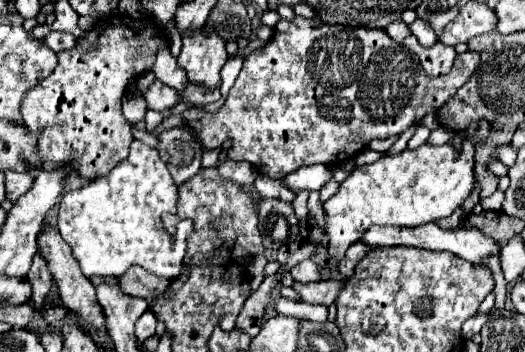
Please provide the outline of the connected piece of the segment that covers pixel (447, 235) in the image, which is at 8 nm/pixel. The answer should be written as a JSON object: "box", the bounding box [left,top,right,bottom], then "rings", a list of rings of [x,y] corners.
{"box":[364,224,507,309],"rings":[[[424,224],[424,226],[416,226],[416,228],[400,228],[400,226],[376,226],[376,228],[370,228],[366,234],[364,234],[364,242],[370,244],[370,246],[412,246],[412,248],[424,248],[424,250],[446,250],[446,252],[452,252],[468,262],[474,262],[474,264],[486,264],[490,270],[495,281],[495,288],[493,290],[495,294],[495,309],[503,309],[506,301],[506,286],[507,282],[504,279],[501,266],[500,266],[500,246],[484,236],[482,232],[478,232],[476,228],[470,228],[470,230],[444,230],[436,224]]]}

